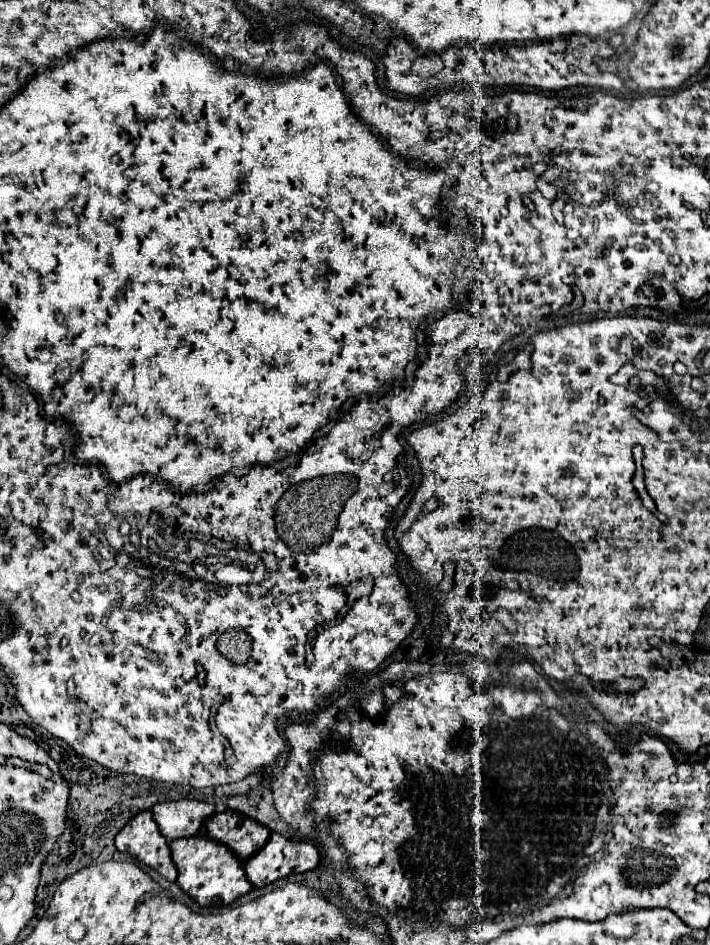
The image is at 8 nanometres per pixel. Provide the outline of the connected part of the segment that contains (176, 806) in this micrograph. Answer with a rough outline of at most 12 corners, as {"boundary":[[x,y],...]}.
{"boundary":[[198,800],[162,802],[152,814],[162,836],[194,836],[214,814]]}

